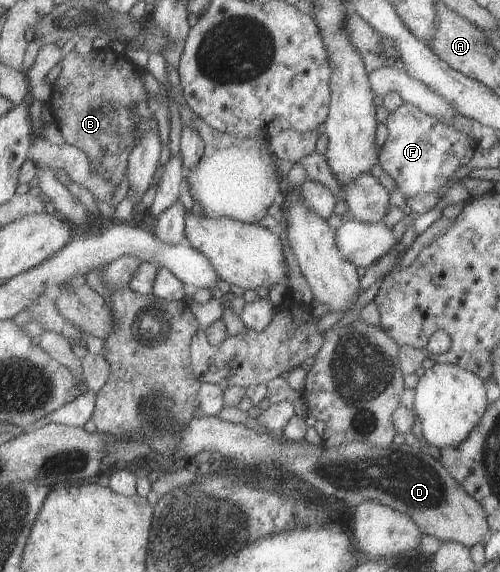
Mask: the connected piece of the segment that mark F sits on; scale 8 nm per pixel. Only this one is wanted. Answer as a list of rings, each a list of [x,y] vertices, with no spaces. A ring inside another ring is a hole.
[[[404,101],[398,108],[388,112],[384,124],[388,134],[378,150],[378,164],[394,180],[396,191],[404,198],[439,190],[450,180],[453,172],[467,165],[477,152],[475,142],[469,136]]]

